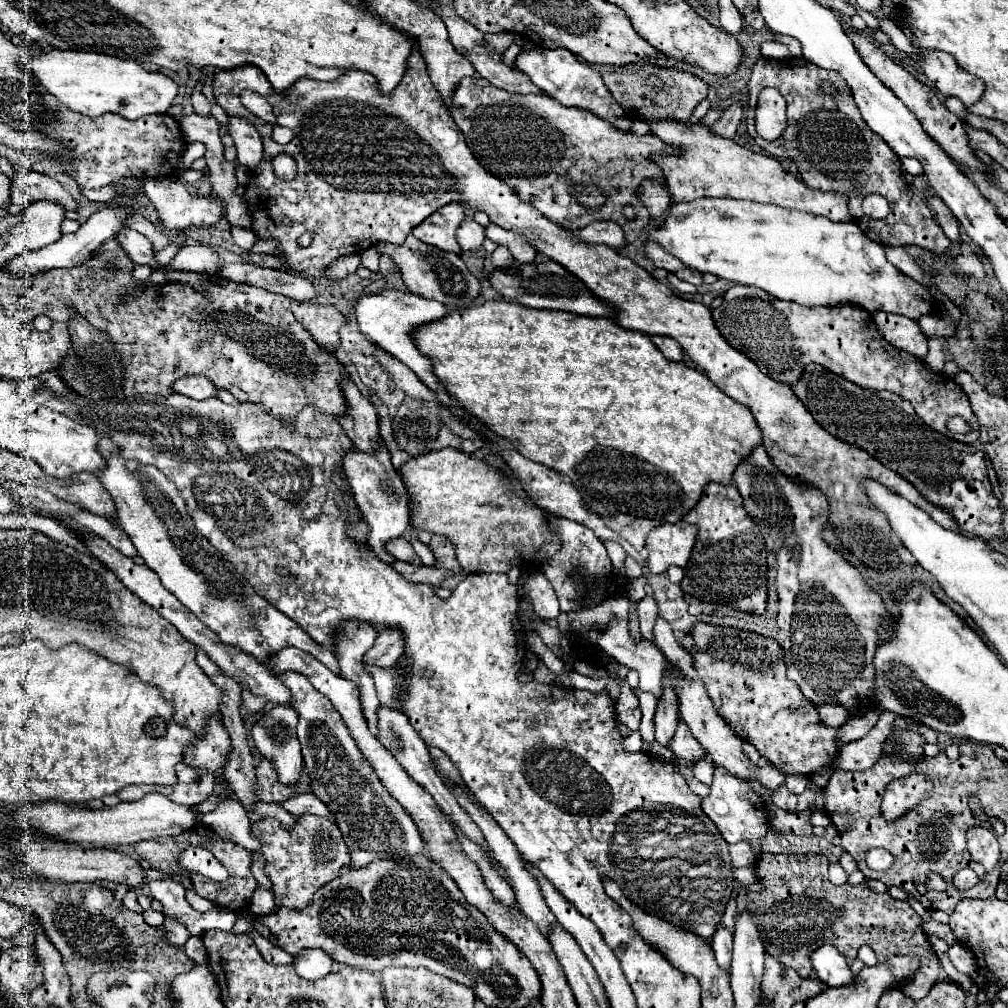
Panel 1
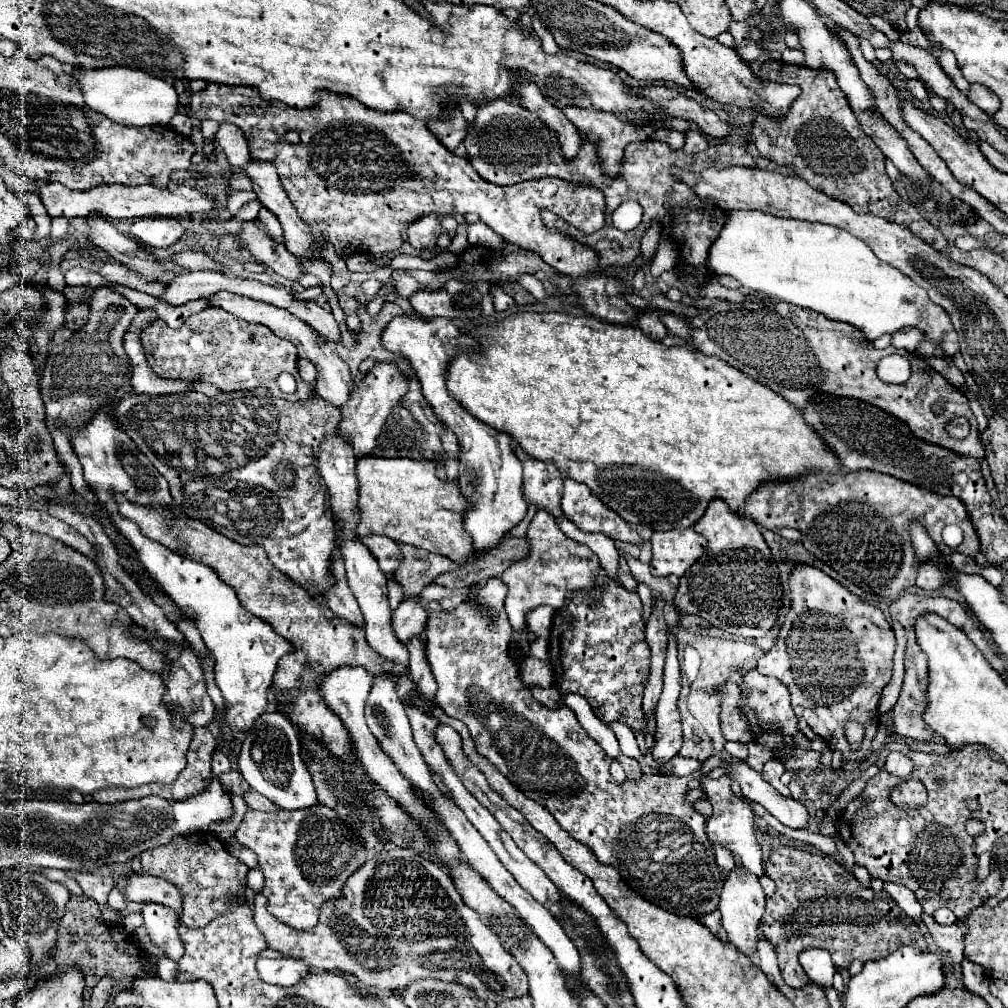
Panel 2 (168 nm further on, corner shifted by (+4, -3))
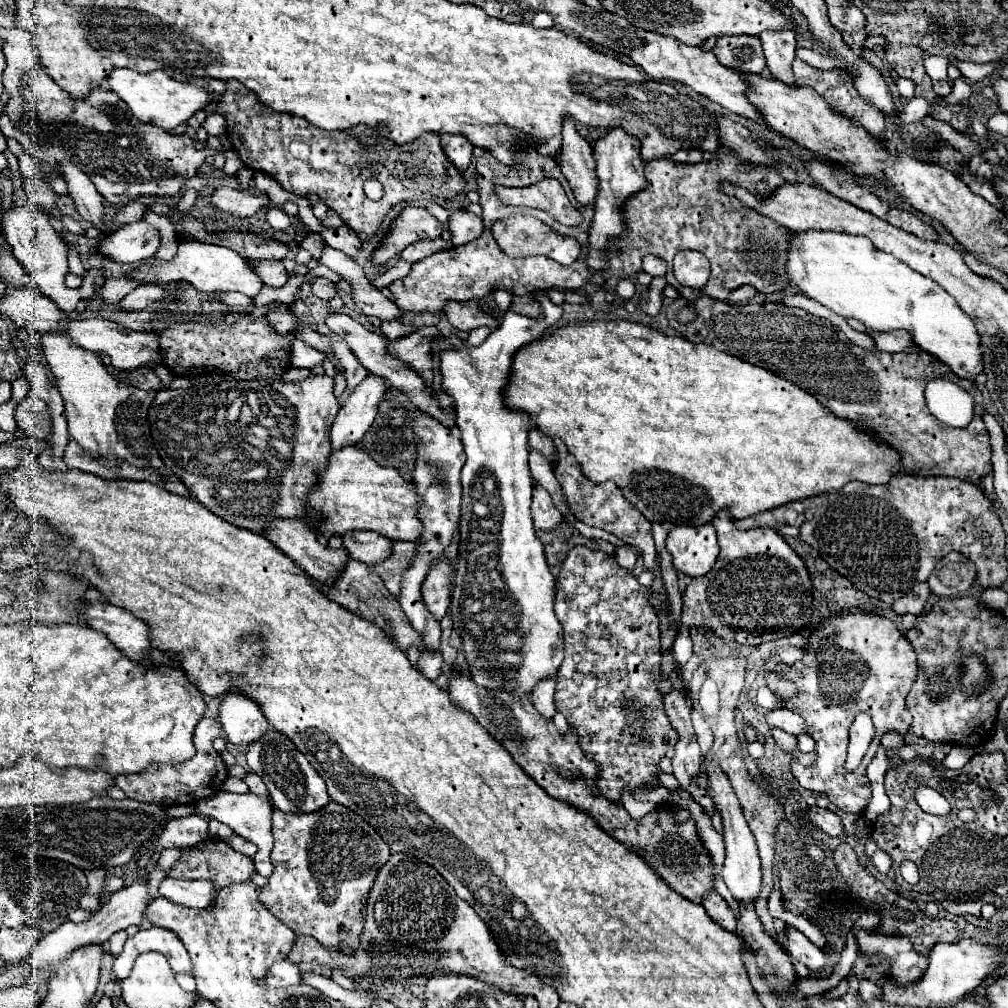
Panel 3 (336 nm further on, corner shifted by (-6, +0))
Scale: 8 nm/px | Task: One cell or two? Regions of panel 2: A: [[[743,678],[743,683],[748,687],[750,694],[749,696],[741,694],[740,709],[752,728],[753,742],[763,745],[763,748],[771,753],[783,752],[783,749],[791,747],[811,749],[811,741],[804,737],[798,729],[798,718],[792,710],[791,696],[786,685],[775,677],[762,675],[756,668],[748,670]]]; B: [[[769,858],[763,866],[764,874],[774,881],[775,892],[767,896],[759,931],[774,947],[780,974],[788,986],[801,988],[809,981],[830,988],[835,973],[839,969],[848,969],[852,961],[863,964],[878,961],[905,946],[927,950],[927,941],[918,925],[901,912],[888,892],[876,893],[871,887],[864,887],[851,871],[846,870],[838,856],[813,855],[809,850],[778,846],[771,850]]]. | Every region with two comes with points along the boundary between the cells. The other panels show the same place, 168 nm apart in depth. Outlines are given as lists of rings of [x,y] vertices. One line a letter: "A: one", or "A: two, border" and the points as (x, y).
A: one
B: two, border (837, 970), (824, 948), (807, 948), (797, 956), (797, 960), (808, 980)

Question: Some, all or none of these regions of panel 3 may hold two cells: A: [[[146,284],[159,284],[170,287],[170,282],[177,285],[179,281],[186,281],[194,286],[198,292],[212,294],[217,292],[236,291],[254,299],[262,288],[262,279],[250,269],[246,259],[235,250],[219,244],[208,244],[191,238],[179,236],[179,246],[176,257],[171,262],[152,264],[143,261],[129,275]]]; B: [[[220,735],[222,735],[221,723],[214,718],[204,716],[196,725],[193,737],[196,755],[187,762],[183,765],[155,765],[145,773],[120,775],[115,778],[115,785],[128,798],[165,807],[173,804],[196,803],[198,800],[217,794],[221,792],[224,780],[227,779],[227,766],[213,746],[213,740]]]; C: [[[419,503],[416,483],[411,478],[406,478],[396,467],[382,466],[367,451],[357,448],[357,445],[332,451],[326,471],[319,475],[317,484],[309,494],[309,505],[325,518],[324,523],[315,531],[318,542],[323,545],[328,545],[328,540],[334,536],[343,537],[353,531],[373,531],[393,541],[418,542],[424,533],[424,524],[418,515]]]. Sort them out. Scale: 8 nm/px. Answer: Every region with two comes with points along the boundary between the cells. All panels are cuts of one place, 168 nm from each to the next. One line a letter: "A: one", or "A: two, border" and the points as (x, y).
A: one
B: one
C: one

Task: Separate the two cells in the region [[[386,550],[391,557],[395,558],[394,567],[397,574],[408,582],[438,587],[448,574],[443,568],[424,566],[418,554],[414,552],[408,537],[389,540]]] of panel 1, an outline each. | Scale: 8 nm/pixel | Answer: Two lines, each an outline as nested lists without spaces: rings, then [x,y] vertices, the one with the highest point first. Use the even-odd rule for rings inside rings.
[[[408,537],[389,540],[386,544],[386,550],[388,550],[389,555],[394,557],[395,560],[408,562],[409,564],[414,564],[414,566],[423,565],[418,554],[414,552],[414,548],[412,548]]]
[[[395,560],[394,567],[397,574],[402,576],[404,580],[413,583],[431,584],[433,587],[438,587],[448,574],[447,570],[443,570],[443,568],[424,565],[414,566],[414,564],[400,560]]]

